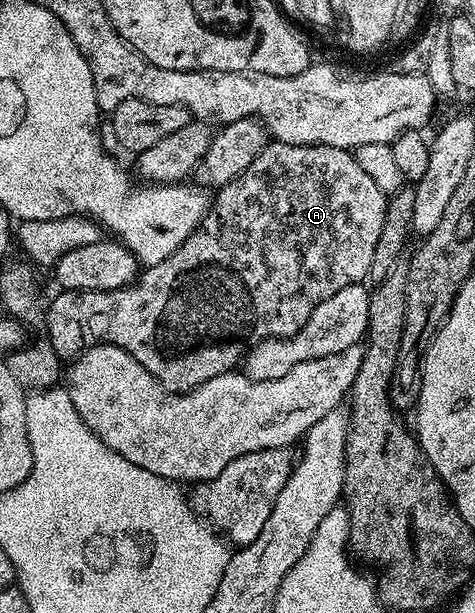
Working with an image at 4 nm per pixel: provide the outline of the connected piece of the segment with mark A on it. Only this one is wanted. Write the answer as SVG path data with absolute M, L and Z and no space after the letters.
M270 141L262 149L262 153L258 153L258 157L254 157L254 161L250 161L250 165L245 169L240 178L232 183L226 184L215 192L214 198L210 203L210 210L204 216L204 220L200 223L200 227L195 233L185 241L180 248L174 253L170 253L170 257L166 257L166 261L162 261L158 265L147 268L137 278L135 283L129 283L122 289L110 289L109 291L65 291L61 290L60 295L56 295L52 299L52 304L46 307L46 324L48 323L48 332L46 338L52 344L52 348L56 350L56 354L61 360L71 361L80 354L86 347L94 347L97 343L109 343L115 347L126 349L130 353L130 357L134 357L134 361L138 361L138 365L142 365L142 369L146 369L153 377L160 382L170 393L183 393L191 391L193 387L202 385L206 381L210 381L210 377L218 377L227 371L236 371L241 366L242 360L247 356L248 352L259 343L265 343L267 339L290 339L308 323L310 313L314 313L314 309L318 305L322 305L322 301L326 301L326 297L334 297L334 293L338 293L338 289L346 289L346 285L354 285L355 283L364 283L370 273L370 261L374 261L374 248L378 246L378 236L382 233L382 221L386 221L386 205L388 204L388 196L382 193L382 189L378 189L378 184L358 166L355 154L351 150L343 147L327 147L326 145L290 145L289 143L278 143Z

